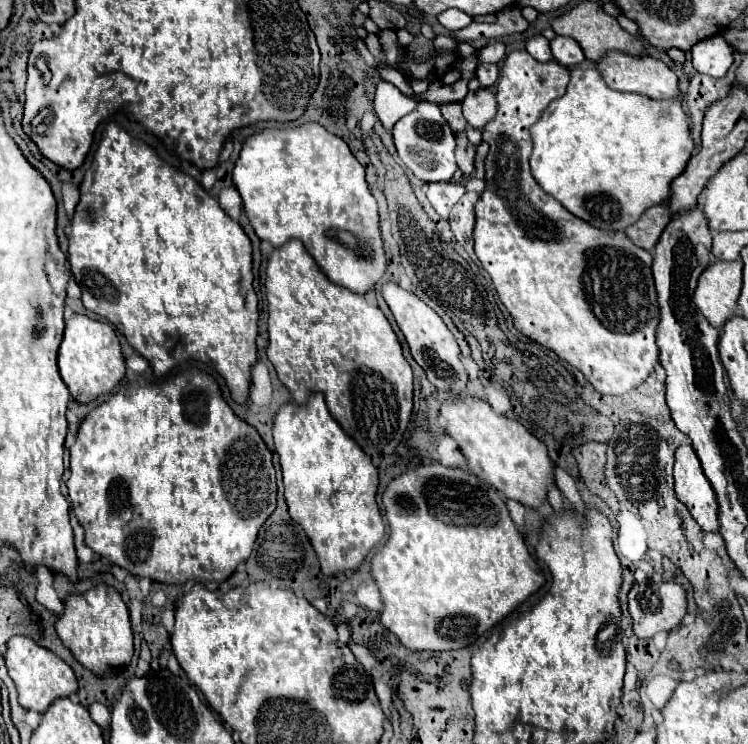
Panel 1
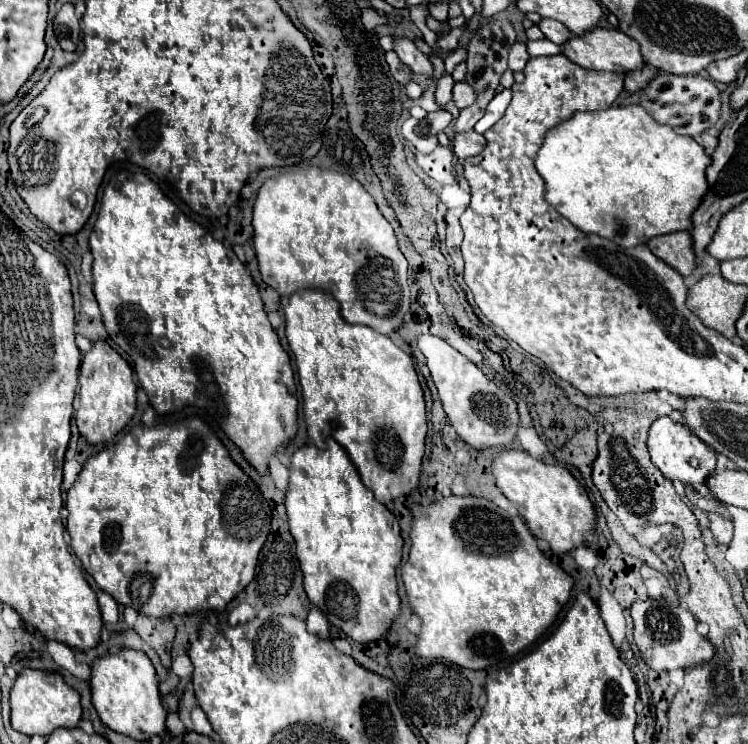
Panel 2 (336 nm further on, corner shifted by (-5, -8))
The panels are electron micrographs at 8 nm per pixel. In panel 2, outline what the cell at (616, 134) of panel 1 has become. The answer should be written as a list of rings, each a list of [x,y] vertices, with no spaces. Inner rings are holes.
[[[631,104],[631,106],[611,106],[607,110],[597,110],[597,112],[575,112],[571,118],[559,122],[557,126],[553,126],[545,138],[543,144],[537,152],[535,158],[535,168],[541,174],[541,178],[545,180],[545,198],[555,206],[555,210],[565,216],[575,228],[579,228],[581,232],[587,234],[597,234],[601,238],[609,238],[613,242],[617,242],[623,248],[631,248],[631,246],[639,246],[649,242],[653,236],[661,236],[661,234],[669,234],[669,232],[679,232],[679,230],[689,230],[691,228],[691,214],[695,212],[695,208],[699,206],[705,190],[707,190],[707,180],[705,180],[705,168],[711,164],[711,158],[705,154],[705,150],[691,138],[691,136],[683,136],[677,134],[675,130],[671,130],[671,126],[661,126],[657,124],[639,104]]]

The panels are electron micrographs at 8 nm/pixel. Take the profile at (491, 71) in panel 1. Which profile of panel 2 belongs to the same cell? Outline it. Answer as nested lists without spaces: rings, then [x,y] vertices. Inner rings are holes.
[[[513,44],[511,52],[509,52],[509,60],[507,60],[509,70],[513,70],[513,72],[523,70],[525,64],[527,64],[527,60],[529,60],[529,54],[527,54],[525,44]]]

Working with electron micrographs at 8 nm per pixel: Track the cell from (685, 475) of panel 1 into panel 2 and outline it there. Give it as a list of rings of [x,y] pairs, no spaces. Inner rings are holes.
[[[669,416],[657,418],[653,422],[647,446],[653,464],[663,472],[663,476],[667,476],[667,480],[677,480],[683,486],[693,486],[693,484],[705,484],[707,478],[715,472],[715,452],[693,432],[689,432],[683,424],[673,422]]]

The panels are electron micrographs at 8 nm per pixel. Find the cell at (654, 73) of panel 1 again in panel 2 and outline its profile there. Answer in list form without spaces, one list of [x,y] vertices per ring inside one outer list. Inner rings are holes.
[[[597,28],[597,30],[587,32],[585,36],[573,36],[569,42],[565,42],[563,54],[571,62],[579,64],[581,68],[595,70],[595,72],[627,74],[627,72],[641,70],[645,66],[645,60],[641,56],[639,44],[633,38],[629,38],[627,34],[623,34],[621,30],[615,30],[615,28]]]

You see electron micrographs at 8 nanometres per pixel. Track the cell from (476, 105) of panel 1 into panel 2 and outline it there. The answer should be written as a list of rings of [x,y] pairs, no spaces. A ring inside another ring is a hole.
[[[455,82],[453,86],[453,102],[459,110],[471,106],[475,102],[475,90],[471,90],[471,86],[467,82]]]

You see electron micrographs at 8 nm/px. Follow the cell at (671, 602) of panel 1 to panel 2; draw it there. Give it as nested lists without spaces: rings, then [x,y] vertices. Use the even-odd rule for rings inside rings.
[[[639,600],[635,606],[631,606],[631,616],[635,622],[635,644],[641,650],[645,662],[655,668],[655,670],[673,670],[673,668],[689,668],[695,664],[707,662],[713,654],[715,648],[709,644],[707,638],[699,636],[695,626],[695,618],[691,612],[683,610],[679,604],[669,602],[669,600]]]

